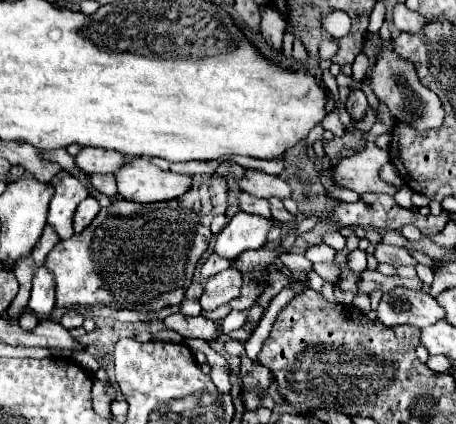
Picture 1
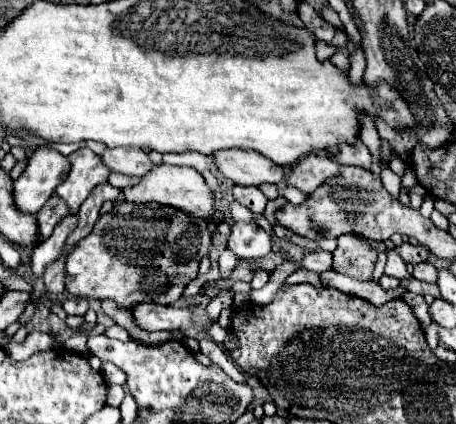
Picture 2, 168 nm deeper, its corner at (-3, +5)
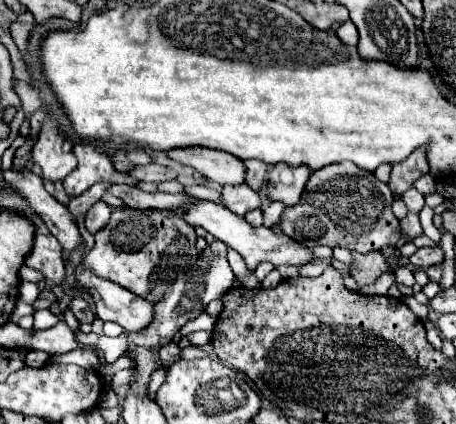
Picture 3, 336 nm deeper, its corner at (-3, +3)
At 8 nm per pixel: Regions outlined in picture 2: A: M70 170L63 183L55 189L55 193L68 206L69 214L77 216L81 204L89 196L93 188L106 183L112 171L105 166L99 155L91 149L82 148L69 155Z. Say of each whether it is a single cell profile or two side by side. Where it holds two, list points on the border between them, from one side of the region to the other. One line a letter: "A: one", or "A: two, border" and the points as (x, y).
A: one

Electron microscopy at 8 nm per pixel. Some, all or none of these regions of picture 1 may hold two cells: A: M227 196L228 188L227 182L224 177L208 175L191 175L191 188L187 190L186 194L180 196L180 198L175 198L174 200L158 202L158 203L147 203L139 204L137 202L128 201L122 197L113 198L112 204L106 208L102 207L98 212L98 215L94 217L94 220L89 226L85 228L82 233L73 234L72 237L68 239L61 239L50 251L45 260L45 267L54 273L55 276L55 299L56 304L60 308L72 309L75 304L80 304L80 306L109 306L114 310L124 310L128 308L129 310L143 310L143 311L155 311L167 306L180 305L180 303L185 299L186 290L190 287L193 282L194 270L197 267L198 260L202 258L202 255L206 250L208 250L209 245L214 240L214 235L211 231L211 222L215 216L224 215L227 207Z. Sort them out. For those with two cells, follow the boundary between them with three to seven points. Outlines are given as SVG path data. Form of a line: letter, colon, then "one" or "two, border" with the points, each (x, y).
A: one

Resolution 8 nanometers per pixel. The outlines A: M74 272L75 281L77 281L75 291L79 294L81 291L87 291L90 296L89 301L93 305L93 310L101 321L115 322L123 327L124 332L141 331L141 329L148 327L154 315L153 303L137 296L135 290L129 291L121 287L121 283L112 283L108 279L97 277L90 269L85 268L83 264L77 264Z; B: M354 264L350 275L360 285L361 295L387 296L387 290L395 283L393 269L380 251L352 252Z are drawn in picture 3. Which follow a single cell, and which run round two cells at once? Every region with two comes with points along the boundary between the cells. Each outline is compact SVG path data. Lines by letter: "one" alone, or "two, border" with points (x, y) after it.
A: one
B: two, border (390, 270), (383, 272), (370, 284), (360, 286)

